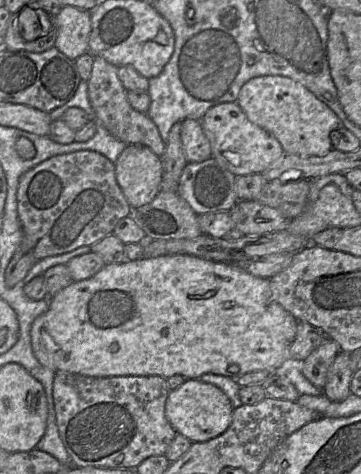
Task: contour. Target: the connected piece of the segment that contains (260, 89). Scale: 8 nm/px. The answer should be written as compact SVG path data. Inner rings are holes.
M265 75L248 80L240 89L237 104L247 118L272 134L286 155L324 156L333 150L331 131L342 123L339 117L299 82L280 75Z

